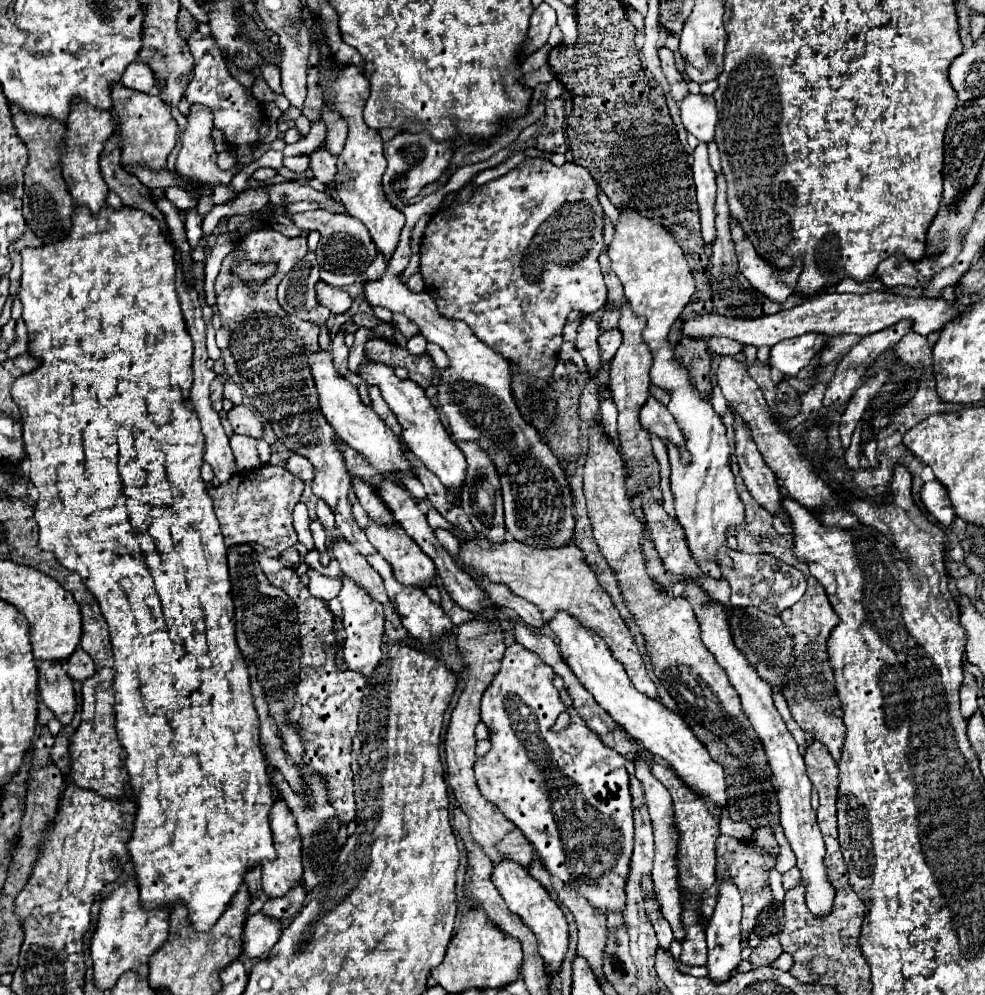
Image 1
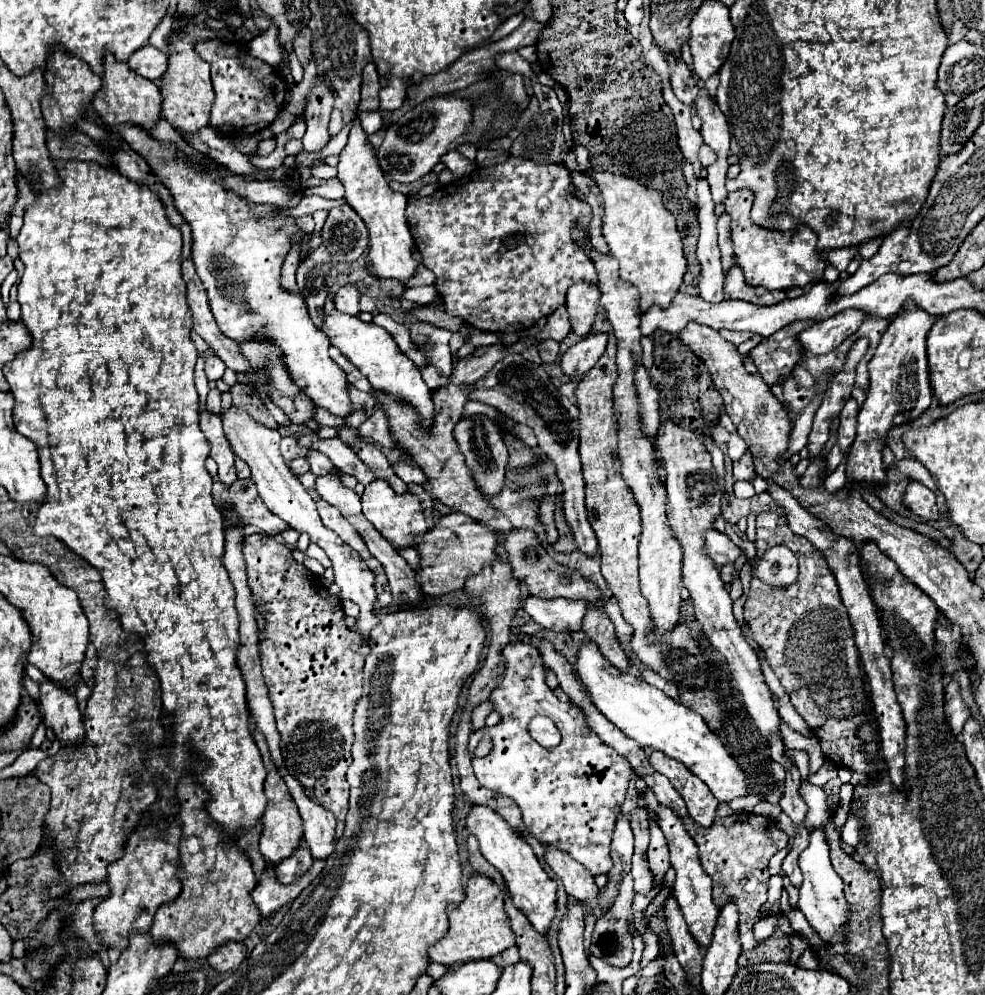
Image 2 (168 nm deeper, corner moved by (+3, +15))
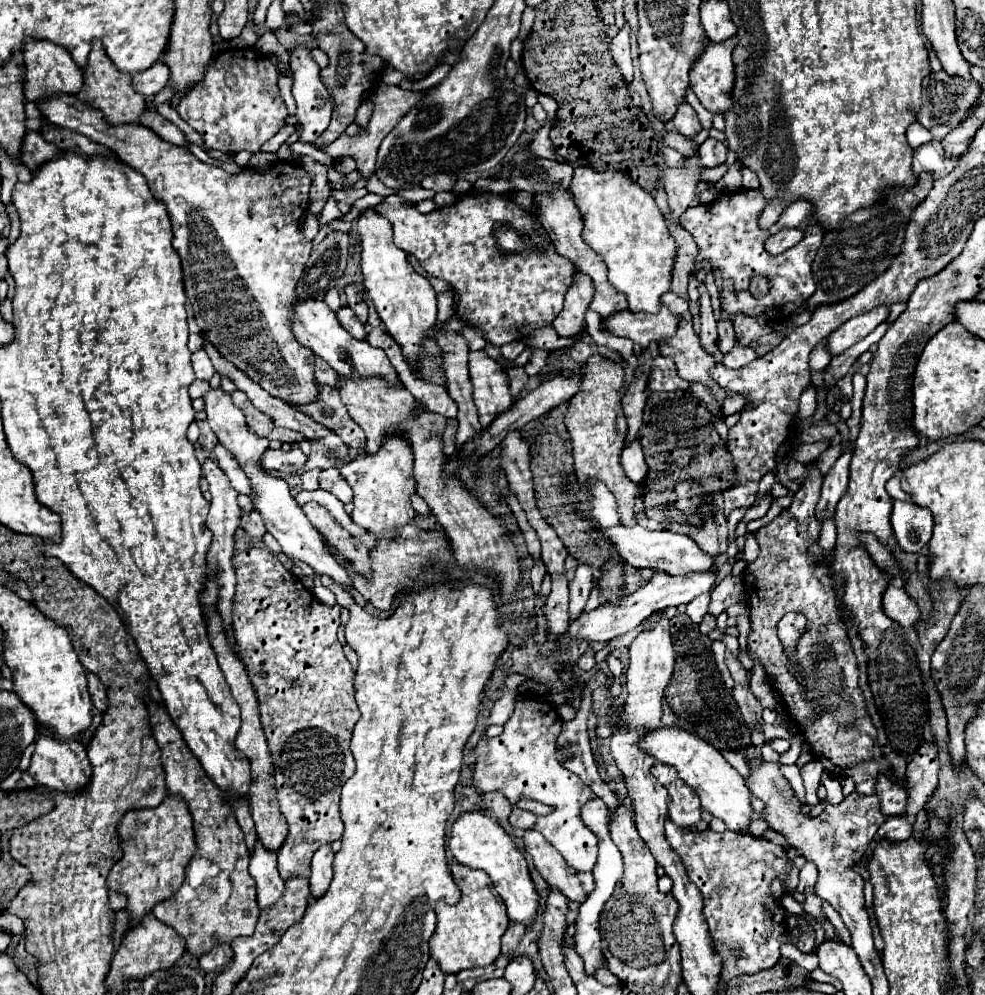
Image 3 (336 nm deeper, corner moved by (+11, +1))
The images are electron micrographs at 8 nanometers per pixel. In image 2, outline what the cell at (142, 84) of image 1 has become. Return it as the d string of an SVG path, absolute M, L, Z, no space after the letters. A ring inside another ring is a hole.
M151 45L141 47L137 53L133 53L133 57L129 57L127 63L135 69L135 73L149 81L159 79L167 71L167 55Z

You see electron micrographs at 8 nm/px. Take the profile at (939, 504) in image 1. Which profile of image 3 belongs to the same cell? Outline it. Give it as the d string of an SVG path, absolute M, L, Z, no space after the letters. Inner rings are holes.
M893 501L891 527L901 549L921 551L931 539L933 517L925 507L917 507L909 501Z

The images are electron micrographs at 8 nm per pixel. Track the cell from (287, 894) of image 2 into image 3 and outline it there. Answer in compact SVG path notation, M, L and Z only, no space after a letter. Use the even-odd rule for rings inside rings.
M259 841L253 847L249 873L257 881L257 905L267 909L285 893L285 883L277 873L277 855L269 853Z

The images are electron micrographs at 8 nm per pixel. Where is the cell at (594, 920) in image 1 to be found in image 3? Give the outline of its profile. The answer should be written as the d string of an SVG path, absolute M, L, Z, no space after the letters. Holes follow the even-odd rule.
M525 831L525 849L533 857L533 863L537 871L543 875L543 879L557 891L561 891L569 901L583 903L587 899L587 893L583 891L577 873L565 863L565 859L539 835L537 831Z

